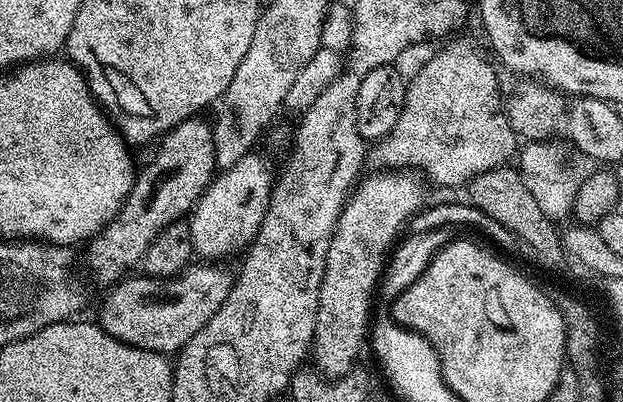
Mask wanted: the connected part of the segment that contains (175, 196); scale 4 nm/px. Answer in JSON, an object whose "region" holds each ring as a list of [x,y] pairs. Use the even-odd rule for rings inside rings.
{"region":[[[205,118],[187,119],[161,137],[153,161],[142,172],[140,169],[136,173],[131,190],[117,211],[116,218],[88,243],[89,253],[85,260],[90,270],[97,275],[99,283],[112,286],[130,270],[136,269],[147,254],[147,246],[159,238],[167,225],[188,217],[197,205],[198,198],[213,181],[218,171],[213,126],[208,119],[201,119]]]}

